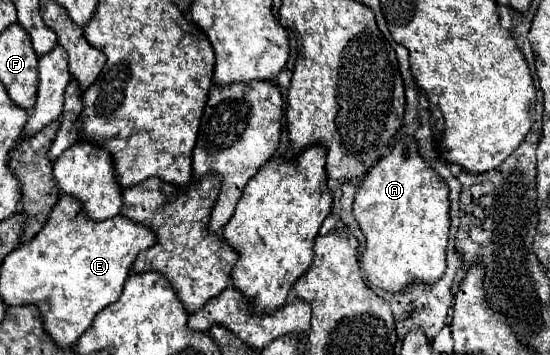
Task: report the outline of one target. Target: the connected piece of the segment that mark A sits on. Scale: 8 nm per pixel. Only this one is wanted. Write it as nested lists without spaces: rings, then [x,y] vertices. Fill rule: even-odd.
[[[411,138],[395,142],[393,150],[383,156],[371,172],[363,178],[355,192],[353,216],[365,236],[365,250],[361,252],[361,272],[377,288],[399,294],[411,284],[435,284],[445,272],[445,252],[449,236],[449,188],[439,176],[423,162],[417,152],[417,144]]]

